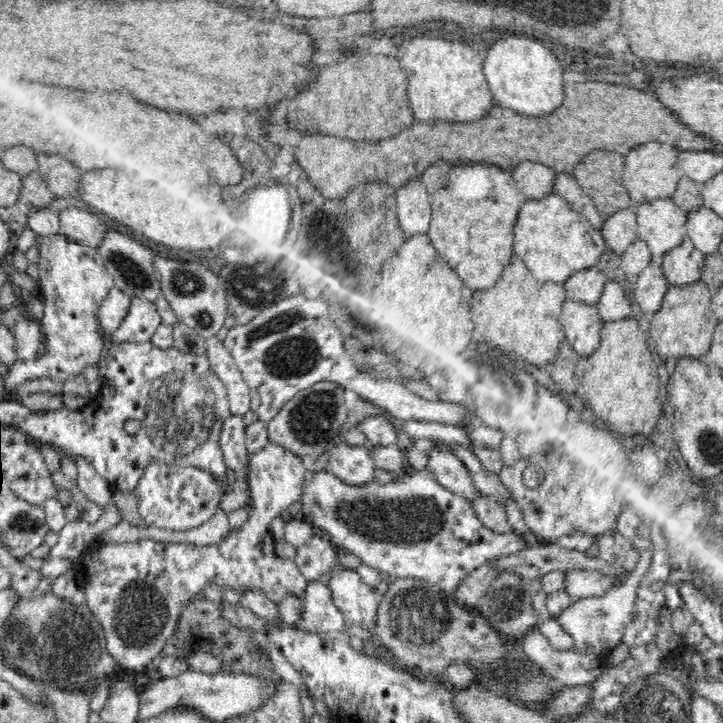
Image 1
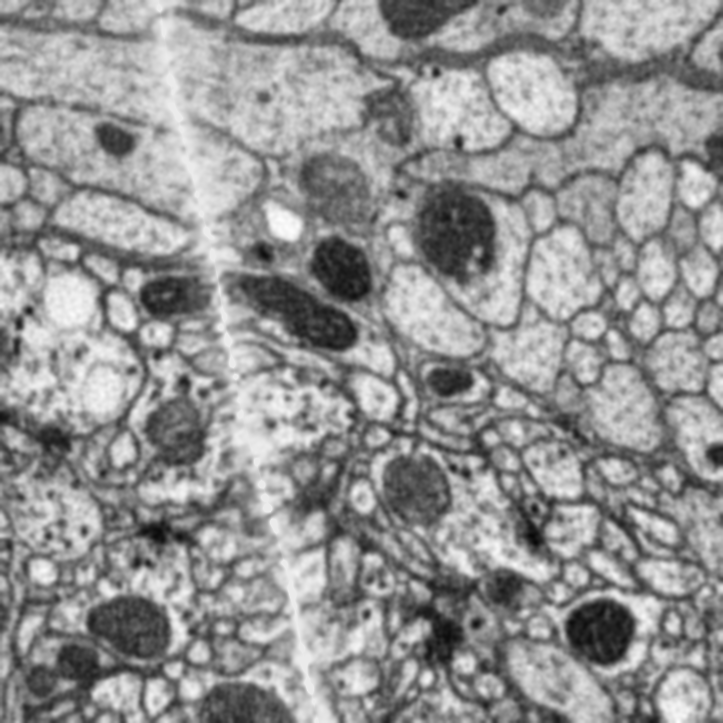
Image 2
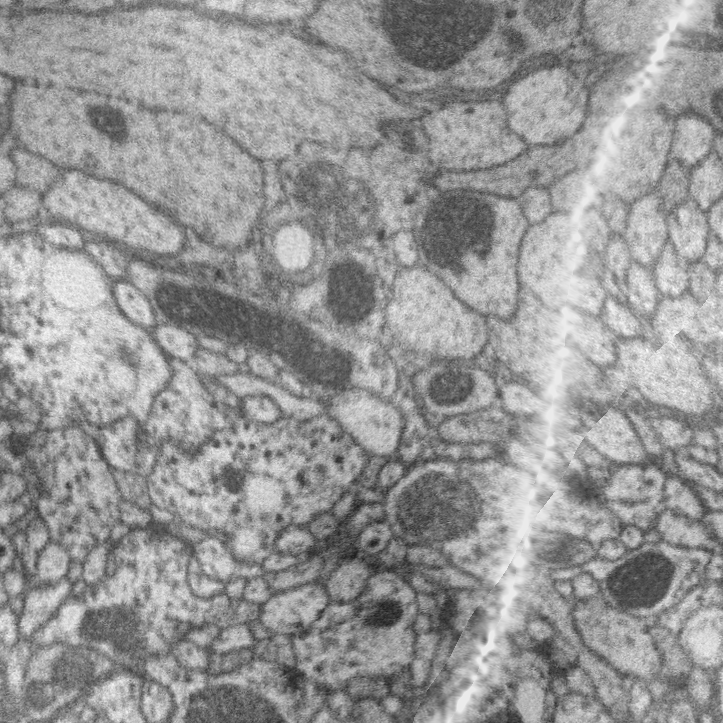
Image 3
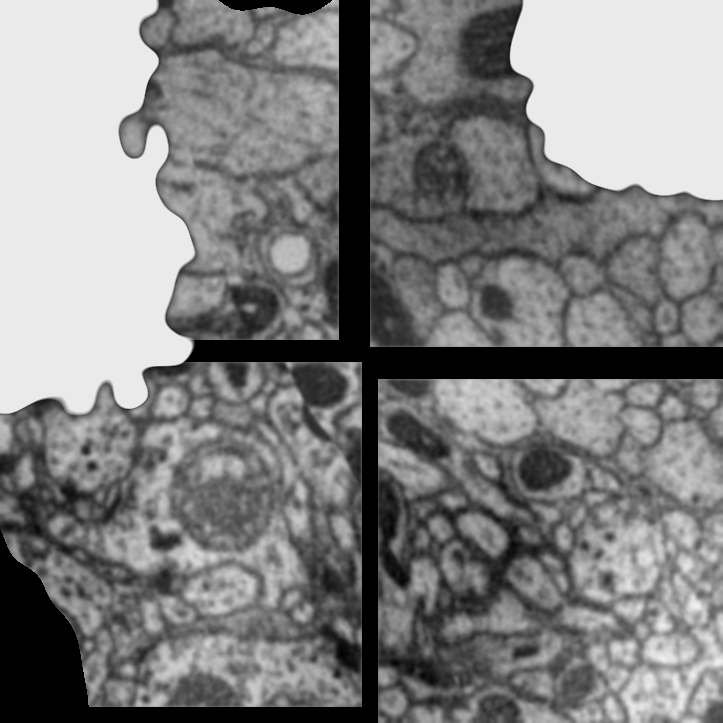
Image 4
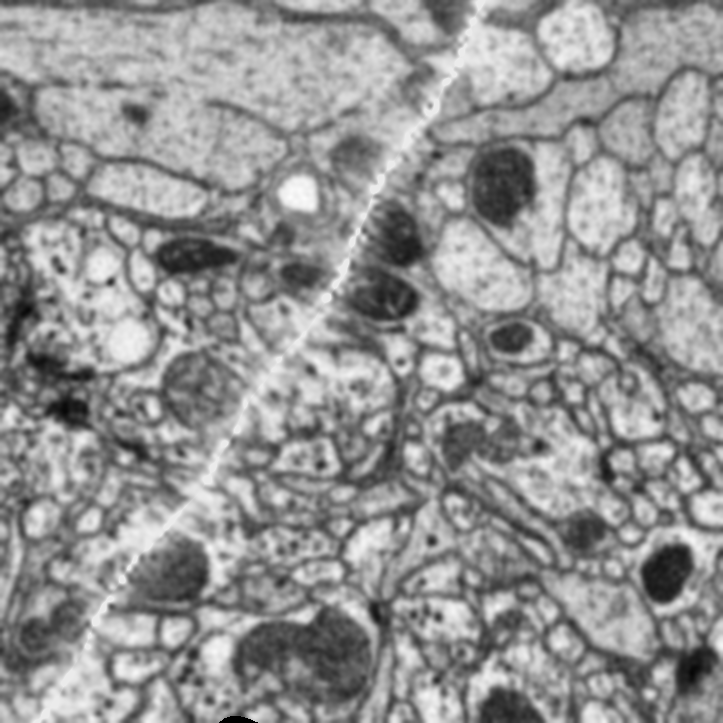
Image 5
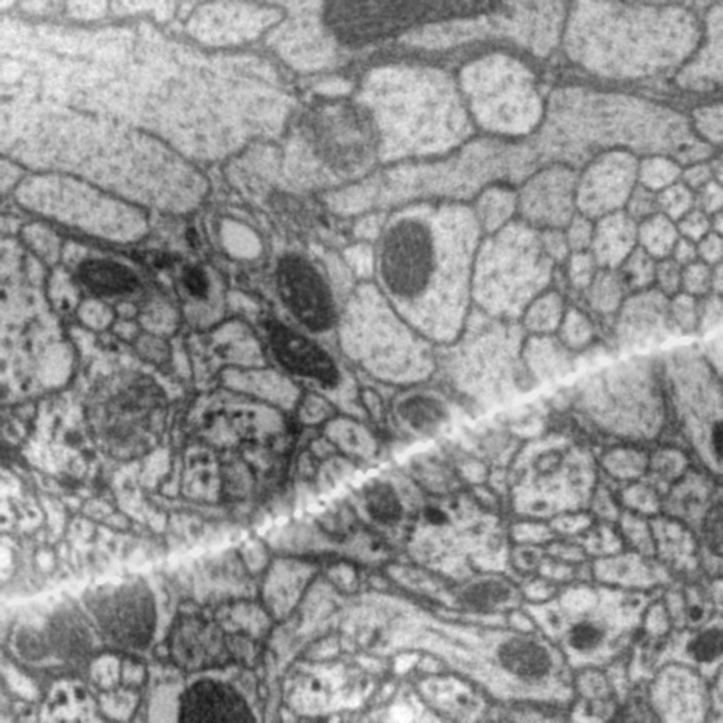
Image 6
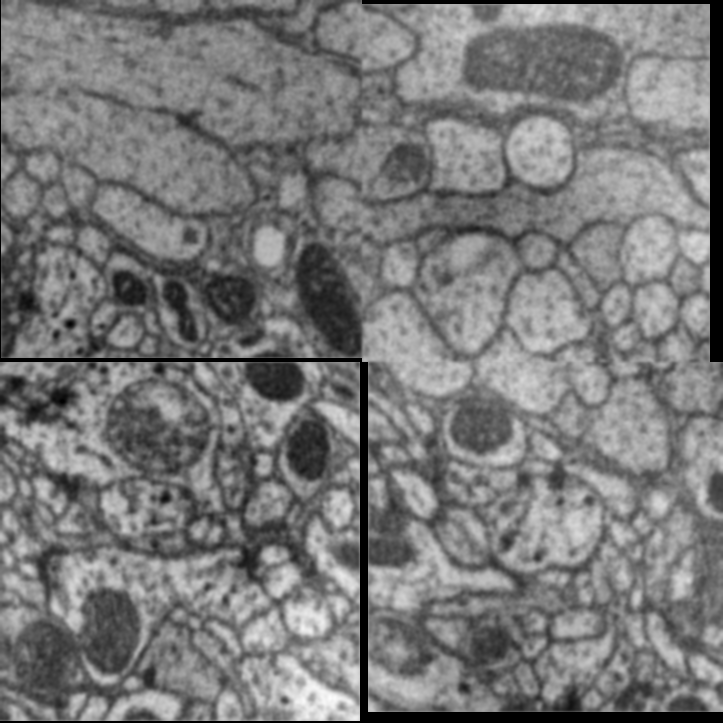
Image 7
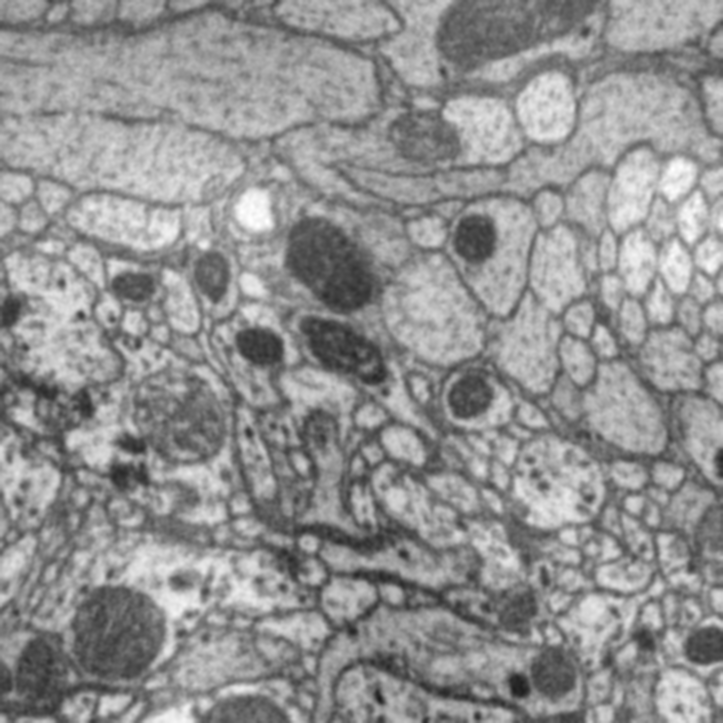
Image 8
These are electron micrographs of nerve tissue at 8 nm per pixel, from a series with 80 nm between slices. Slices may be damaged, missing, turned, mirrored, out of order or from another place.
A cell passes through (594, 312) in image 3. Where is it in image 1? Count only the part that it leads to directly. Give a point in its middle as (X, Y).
(584, 286)

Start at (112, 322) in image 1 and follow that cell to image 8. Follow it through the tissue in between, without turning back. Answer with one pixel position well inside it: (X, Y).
(108, 308)

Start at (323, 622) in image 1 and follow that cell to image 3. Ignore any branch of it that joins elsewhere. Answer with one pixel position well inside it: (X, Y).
(233, 639)

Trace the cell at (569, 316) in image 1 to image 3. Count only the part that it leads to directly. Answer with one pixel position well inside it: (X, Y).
(593, 338)

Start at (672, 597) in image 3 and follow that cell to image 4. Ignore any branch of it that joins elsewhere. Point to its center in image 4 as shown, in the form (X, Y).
(655, 698)

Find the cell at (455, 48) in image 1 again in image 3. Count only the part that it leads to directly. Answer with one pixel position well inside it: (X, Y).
(469, 136)

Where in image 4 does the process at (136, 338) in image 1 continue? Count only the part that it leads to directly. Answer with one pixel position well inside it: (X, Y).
(172, 403)

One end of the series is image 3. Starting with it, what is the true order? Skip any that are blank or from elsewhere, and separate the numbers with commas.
3, 2, 5, 6, 8, 4, 7, 1

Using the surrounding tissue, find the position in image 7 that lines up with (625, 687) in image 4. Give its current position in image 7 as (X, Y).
(539, 662)

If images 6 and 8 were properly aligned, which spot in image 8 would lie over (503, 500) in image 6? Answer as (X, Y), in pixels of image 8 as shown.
(515, 508)

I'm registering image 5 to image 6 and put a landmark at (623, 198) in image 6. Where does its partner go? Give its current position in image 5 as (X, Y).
(700, 131)

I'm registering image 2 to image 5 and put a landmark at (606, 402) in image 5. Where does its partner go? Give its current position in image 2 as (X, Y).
(528, 463)

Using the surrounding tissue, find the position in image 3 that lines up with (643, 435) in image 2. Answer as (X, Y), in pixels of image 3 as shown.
(690, 388)

